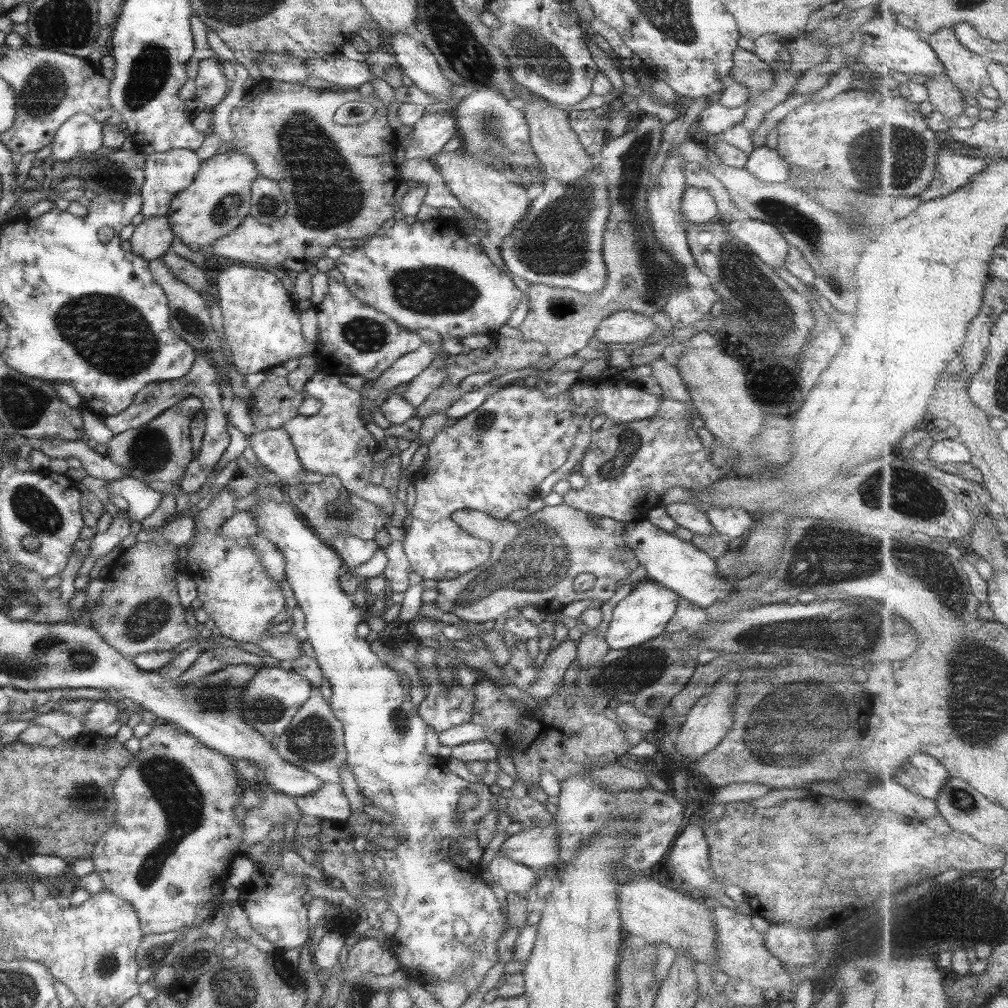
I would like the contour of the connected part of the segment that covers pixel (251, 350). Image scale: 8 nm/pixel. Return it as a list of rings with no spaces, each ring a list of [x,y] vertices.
[[[228,266],[218,272],[215,278],[217,288],[217,306],[222,316],[222,335],[231,352],[231,361],[235,371],[241,375],[266,372],[273,367],[282,366],[290,359],[312,355],[316,345],[307,342],[300,333],[299,310],[290,299],[288,291],[275,275],[266,270],[243,266]]]

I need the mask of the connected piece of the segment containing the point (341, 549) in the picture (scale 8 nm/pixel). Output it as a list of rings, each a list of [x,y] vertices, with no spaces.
[[[340,534],[333,540],[325,541],[325,544],[329,545],[339,555],[342,564],[349,570],[367,562],[379,549],[373,539],[366,541],[353,536],[340,536]]]

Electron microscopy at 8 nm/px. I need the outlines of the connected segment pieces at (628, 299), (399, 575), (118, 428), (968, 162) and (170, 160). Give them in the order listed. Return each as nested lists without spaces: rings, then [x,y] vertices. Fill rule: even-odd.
[[[651,114],[642,115],[635,126],[628,128],[625,133],[605,142],[600,150],[599,164],[596,166],[607,189],[609,212],[605,221],[601,254],[606,265],[604,285],[599,292],[581,294],[569,288],[553,288],[542,284],[530,284],[525,290],[528,301],[528,311],[525,318],[516,328],[520,338],[524,341],[537,341],[543,345],[546,355],[552,363],[575,355],[577,351],[585,348],[594,336],[595,327],[607,315],[617,311],[631,311],[643,316],[649,316],[657,310],[662,310],[666,300],[676,292],[688,286],[685,281],[684,268],[680,267],[667,251],[661,251],[656,244],[648,212],[646,211],[646,191],[653,171],[653,159],[659,152],[662,127],[661,121]]]
[[[393,540],[382,550],[387,557],[387,565],[381,573],[387,584],[389,592],[404,592],[409,587],[407,579],[407,569],[409,569],[408,560],[402,551],[402,544],[399,541]]]
[[[199,354],[194,359],[193,365],[187,370],[187,375],[171,381],[162,381],[159,383],[147,384],[135,394],[133,401],[125,410],[119,412],[117,415],[105,417],[102,422],[107,430],[113,435],[120,434],[128,429],[141,428],[143,424],[154,420],[164,410],[183,401],[185,398],[194,397],[201,400],[201,408],[205,413],[205,428],[203,428],[203,436],[199,453],[186,464],[183,476],[180,478],[179,490],[185,494],[197,493],[201,484],[210,475],[212,468],[216,462],[221,458],[222,452],[229,445],[229,438],[227,434],[228,420],[226,419],[226,406],[223,404],[222,394],[219,393],[221,378],[217,374],[217,368],[211,364],[211,360],[207,358],[207,354]]]
[[[945,145],[938,159],[935,176],[919,198],[927,202],[966,187],[973,180],[974,174],[984,171],[988,163],[989,159],[971,158],[953,152]]]
[[[184,148],[145,155],[144,181],[139,192],[141,201],[139,212],[144,218],[167,214],[171,199],[176,195],[176,192],[182,191],[193,180],[201,163],[193,150]]]

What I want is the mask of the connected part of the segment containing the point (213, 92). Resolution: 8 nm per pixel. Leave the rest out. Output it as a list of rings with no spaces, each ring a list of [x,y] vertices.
[[[215,55],[201,59],[198,62],[196,76],[193,78],[194,95],[207,107],[207,110],[211,110],[221,102],[229,89],[230,83],[224,78],[220,63]]]

